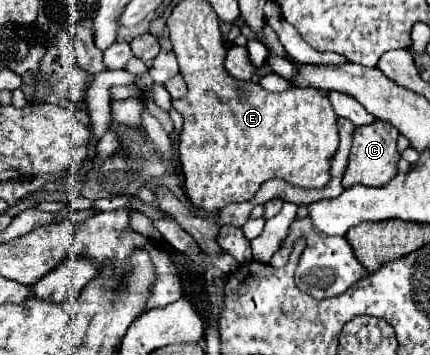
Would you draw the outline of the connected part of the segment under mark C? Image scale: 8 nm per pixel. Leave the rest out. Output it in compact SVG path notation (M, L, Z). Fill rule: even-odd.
M373 122L367 126L355 128L355 138L353 138L353 148L351 148L351 158L349 166L343 176L343 188L353 186L353 184L365 184L365 186L383 186L397 174L397 162L399 162L399 152L395 148L397 144L397 130L387 124L387 122Z

